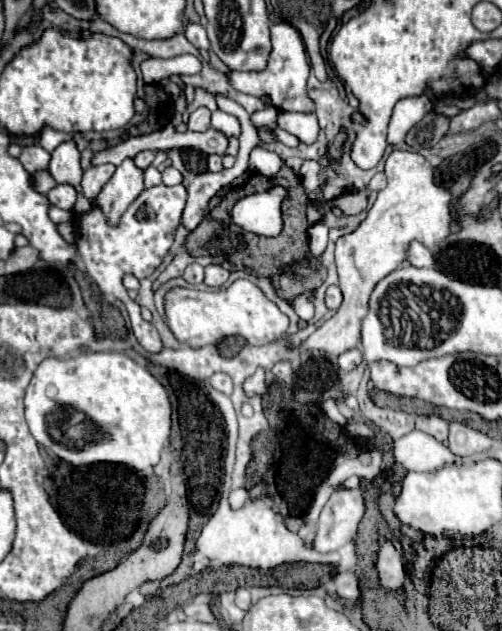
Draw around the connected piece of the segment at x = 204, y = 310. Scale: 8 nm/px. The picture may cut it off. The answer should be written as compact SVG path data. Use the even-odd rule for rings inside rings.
M235 280L229 288L215 292L171 288L165 294L165 320L173 336L189 348L217 344L227 336L241 336L253 346L265 346L285 336L289 326L289 318L249 280Z

